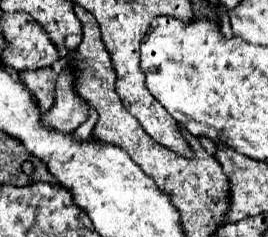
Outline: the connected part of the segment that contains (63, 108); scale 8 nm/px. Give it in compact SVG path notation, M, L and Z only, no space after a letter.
M64 65L56 83L54 105L46 113L42 113L42 125L56 129L60 133L72 133L86 119L88 105L80 97L76 97L72 89L72 71Z

